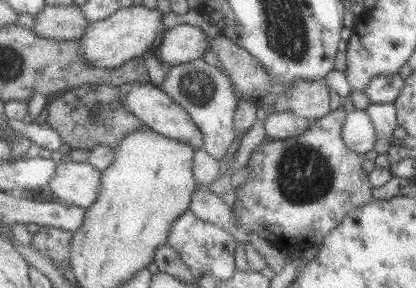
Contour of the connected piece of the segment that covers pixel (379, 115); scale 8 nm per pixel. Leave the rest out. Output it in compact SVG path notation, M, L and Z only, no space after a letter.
M370 103L365 108L376 131L376 144L373 155L388 153L392 144L394 129L397 126L397 110L393 103Z

